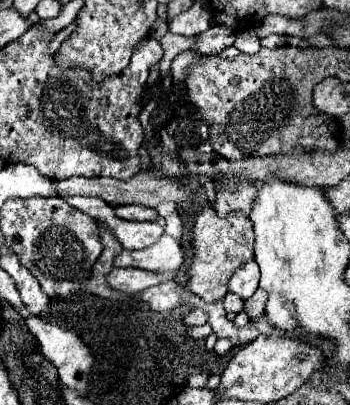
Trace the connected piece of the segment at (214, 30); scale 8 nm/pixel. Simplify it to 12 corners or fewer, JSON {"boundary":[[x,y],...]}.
{"boundary":[[212,25],[194,35],[196,55],[218,55],[236,39],[232,29]]}

